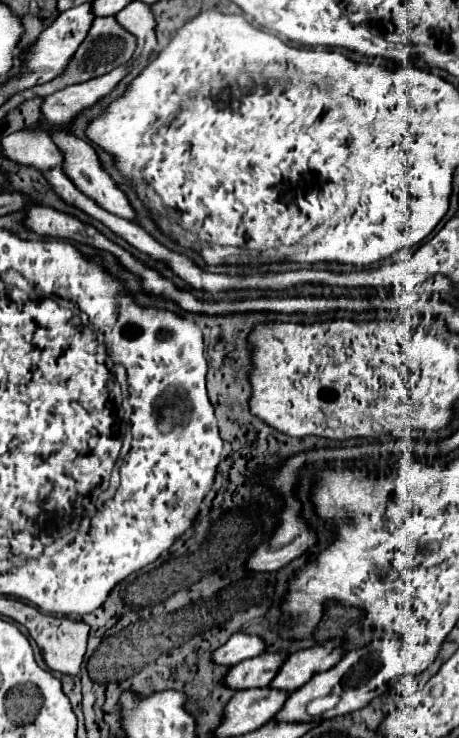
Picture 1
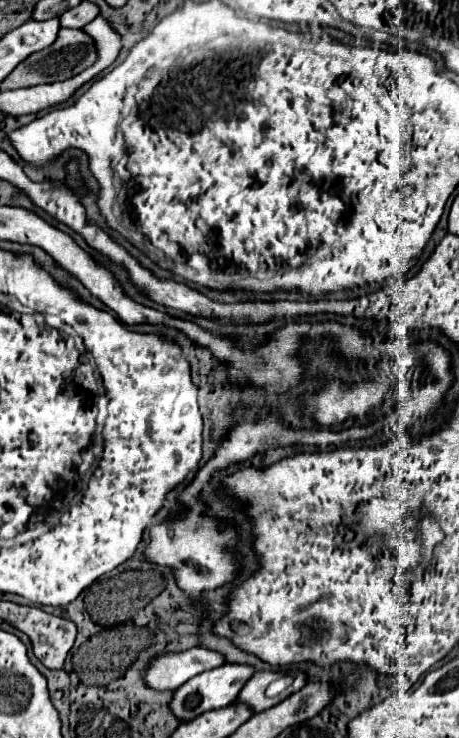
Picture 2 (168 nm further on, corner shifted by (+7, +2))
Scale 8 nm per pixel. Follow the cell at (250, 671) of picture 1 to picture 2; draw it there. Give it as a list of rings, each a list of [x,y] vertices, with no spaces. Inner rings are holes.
[[[223,664],[209,672],[197,674],[193,680],[189,680],[181,688],[177,688],[177,692],[173,696],[173,712],[177,712],[177,716],[181,716],[181,720],[187,722],[187,720],[193,720],[195,716],[199,716],[201,712],[229,706],[229,704],[233,704],[233,700],[237,700],[243,684],[253,674],[255,674],[255,668],[251,664]]]

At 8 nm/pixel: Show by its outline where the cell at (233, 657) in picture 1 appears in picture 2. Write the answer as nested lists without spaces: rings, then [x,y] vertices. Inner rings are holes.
[[[197,646],[181,654],[159,656],[159,660],[153,660],[149,666],[149,672],[145,674],[145,682],[151,688],[177,690],[189,678],[205,670],[217,668],[221,664],[225,664],[225,656],[221,652]]]

